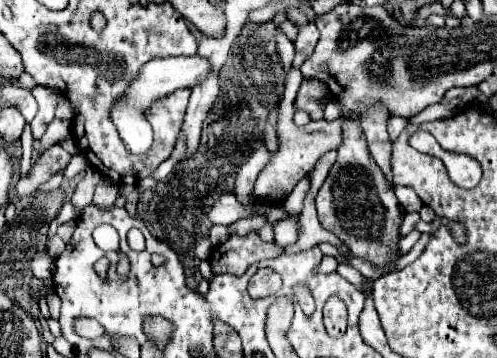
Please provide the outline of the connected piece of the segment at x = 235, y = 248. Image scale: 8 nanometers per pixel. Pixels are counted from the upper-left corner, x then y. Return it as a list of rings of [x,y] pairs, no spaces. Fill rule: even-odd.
[[[256,233],[248,237],[230,237],[222,245],[212,251],[208,259],[214,273],[230,273],[230,275],[244,275],[244,271],[262,259],[272,259],[282,253],[282,247],[274,243],[264,243],[258,239]]]

